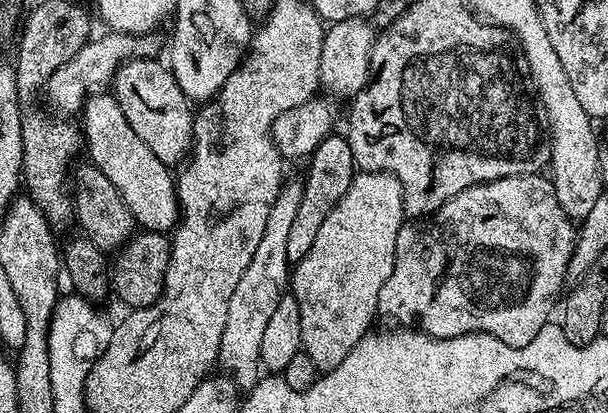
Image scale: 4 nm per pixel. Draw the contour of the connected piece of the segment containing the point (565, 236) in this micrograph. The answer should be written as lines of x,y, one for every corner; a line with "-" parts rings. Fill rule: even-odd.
523,174
521,176
509,176
499,180
490,180
487,184
474,184
471,188
460,190
451,200
446,200
444,206
440,206
435,212
430,213
425,218
410,218
400,226
400,234
396,234
396,258
392,266
392,274
388,274
388,282
384,282
382,293
378,299
379,313
384,317
391,316
394,322
402,326
413,325
417,331
427,332
430,336
452,337
452,302
458,302
460,312
470,314
480,314
480,324
484,330
490,330
490,336
500,338
508,346
528,346
536,334
540,334
542,327
551,319
550,311
554,308
554,303
559,303
566,284
566,271
568,262
572,258
574,249
574,238
576,235
575,221
564,214
560,202
556,202
554,193
554,181
542,174
-
470,286
478,286
474,292

